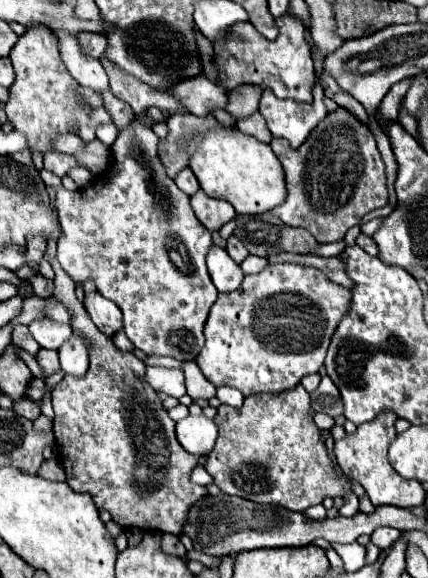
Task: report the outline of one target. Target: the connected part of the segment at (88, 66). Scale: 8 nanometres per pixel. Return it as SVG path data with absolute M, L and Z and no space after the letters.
M54 30L58 36L58 48L62 54L62 60L72 74L72 78L86 88L92 90L106 90L108 88L108 74L104 66L100 66L100 60L84 54L80 42L76 42L76 36L72 36L66 30Z

